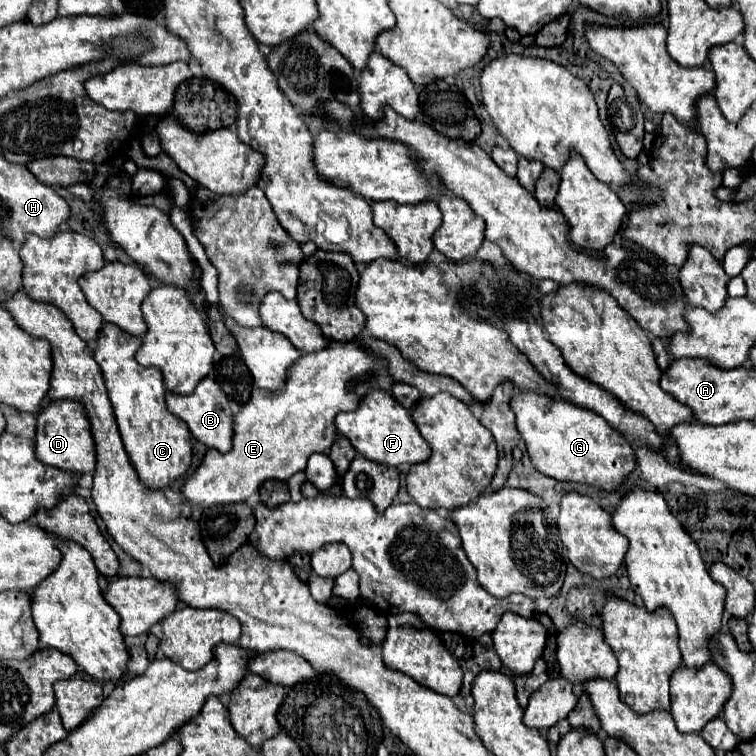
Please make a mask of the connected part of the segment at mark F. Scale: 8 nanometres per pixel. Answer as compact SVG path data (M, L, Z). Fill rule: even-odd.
M371 391L353 413L339 413L335 419L337 431L345 435L353 447L369 461L399 467L403 463L417 465L431 455L429 443L421 437L417 425L411 419L411 411L401 407L387 391Z

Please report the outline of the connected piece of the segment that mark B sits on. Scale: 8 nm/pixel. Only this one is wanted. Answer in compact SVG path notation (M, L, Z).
M211 377L201 379L201 383L193 391L193 395L181 397L175 393L167 393L167 407L173 415L177 415L181 421L187 423L191 435L199 443L203 443L209 449L217 449L219 453L231 451L231 447L233 447L233 413L229 409L227 395Z

